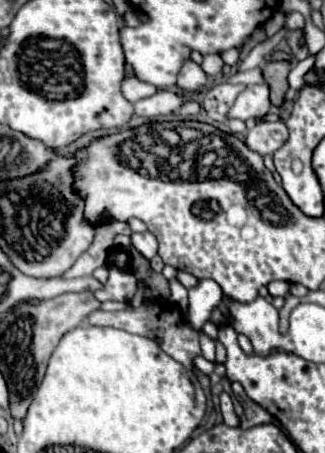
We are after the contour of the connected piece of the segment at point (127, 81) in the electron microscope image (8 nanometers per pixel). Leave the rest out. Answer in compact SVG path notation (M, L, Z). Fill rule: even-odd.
M126 66L124 72L124 82L122 82L122 94L128 102L138 102L140 98L152 96L156 92L156 86L150 86L148 82L138 82L138 78L134 78L134 70L130 70L130 66Z

